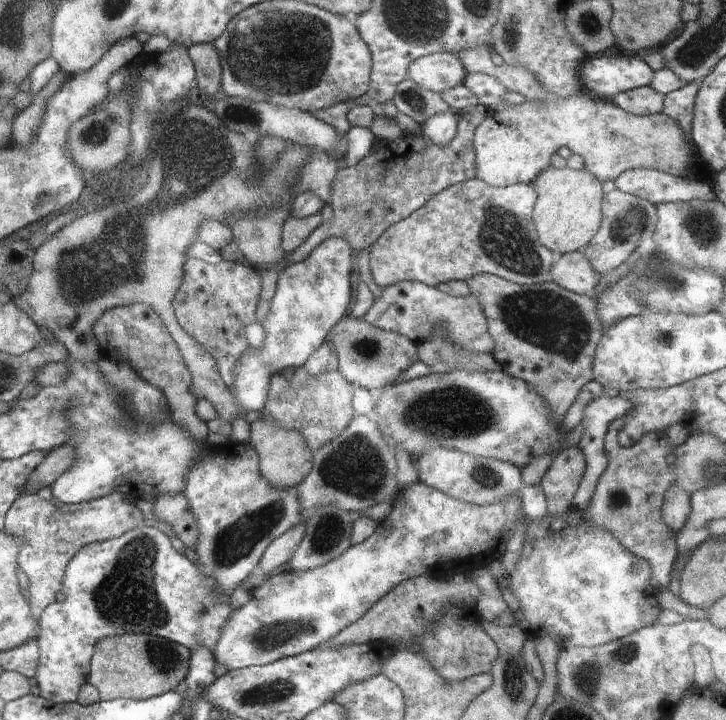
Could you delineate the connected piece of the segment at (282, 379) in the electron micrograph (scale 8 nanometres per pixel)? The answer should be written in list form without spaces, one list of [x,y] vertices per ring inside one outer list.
[[[304,367],[282,369],[270,378],[264,394],[267,398],[265,408],[272,418],[262,418],[260,410],[259,419],[268,419],[278,426],[297,430],[315,453],[316,449],[333,441],[352,422],[356,415],[352,408],[354,389],[338,370],[314,376]]]

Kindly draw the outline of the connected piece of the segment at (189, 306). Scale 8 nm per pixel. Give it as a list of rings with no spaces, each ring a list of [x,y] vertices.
[[[193,257],[185,260],[183,280],[173,301],[174,315],[184,332],[188,332],[211,354],[227,387],[232,387],[235,381],[235,364],[250,348],[245,328],[257,322],[256,307],[260,292],[260,270],[246,262],[222,260],[212,264]]]

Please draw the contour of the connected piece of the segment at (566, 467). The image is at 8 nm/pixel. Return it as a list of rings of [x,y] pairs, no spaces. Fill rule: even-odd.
[[[578,446],[560,451],[540,482],[547,498],[548,513],[558,514],[570,508],[582,480],[587,462]]]

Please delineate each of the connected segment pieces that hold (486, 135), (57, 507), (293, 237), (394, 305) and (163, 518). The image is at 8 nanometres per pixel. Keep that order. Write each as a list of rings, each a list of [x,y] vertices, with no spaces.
[[[489,39],[482,40],[480,44],[460,53],[459,59],[467,71],[494,77],[508,92],[518,92],[527,100],[500,111],[488,111],[476,128],[473,138],[476,179],[492,186],[532,182],[546,168],[550,150],[558,150],[562,146],[580,154],[584,159],[583,168],[600,178],[600,182],[615,180],[621,172],[636,167],[656,169],[677,177],[688,177],[694,172],[698,152],[691,138],[673,118],[664,113],[632,116],[620,110],[611,100],[592,96],[588,92],[578,92],[572,96],[556,94],[545,87],[528,67],[497,66],[492,63],[490,47]]]
[[[38,493],[16,498],[5,516],[4,532],[22,542],[17,565],[30,581],[31,597],[27,598],[30,612],[38,620],[42,612],[56,601],[56,594],[62,591],[62,578],[68,562],[81,547],[118,537],[143,525],[143,515],[135,501],[124,502],[122,493],[79,504],[63,504],[53,497],[42,500]]]
[[[322,213],[298,218],[290,215],[281,230],[282,246],[286,253],[294,252],[322,222]]]
[[[398,281],[394,285],[382,287],[380,298],[374,298],[363,319],[372,326],[385,331],[394,331],[408,337],[413,343],[427,341],[433,328],[440,325],[461,347],[473,353],[492,355],[493,340],[487,331],[485,317],[479,298],[456,297],[443,293],[438,287],[416,281]]]
[[[183,492],[162,494],[155,498],[152,502],[152,518],[168,524],[172,534],[181,540],[189,553],[194,549],[198,540],[198,528]]]

